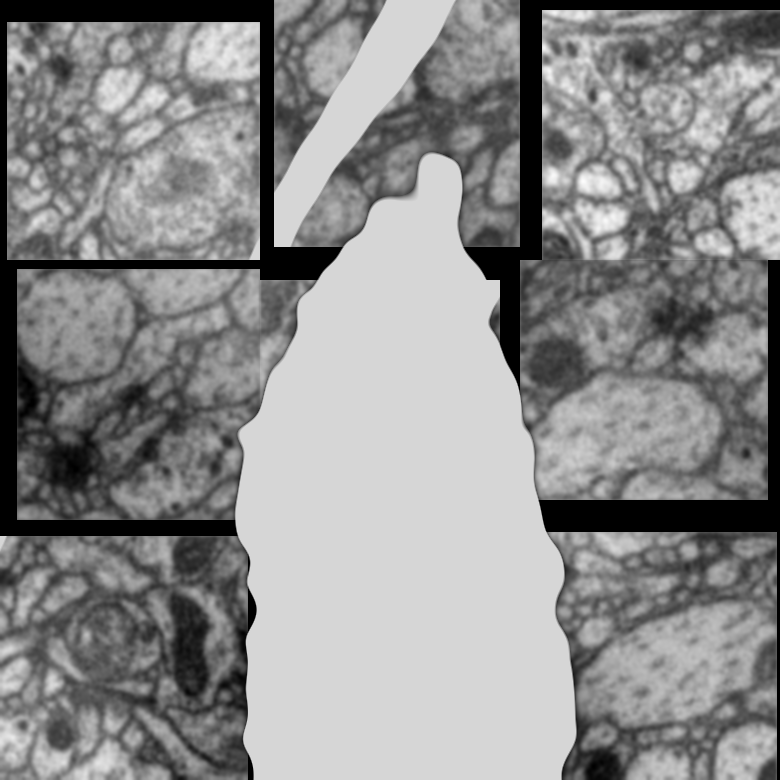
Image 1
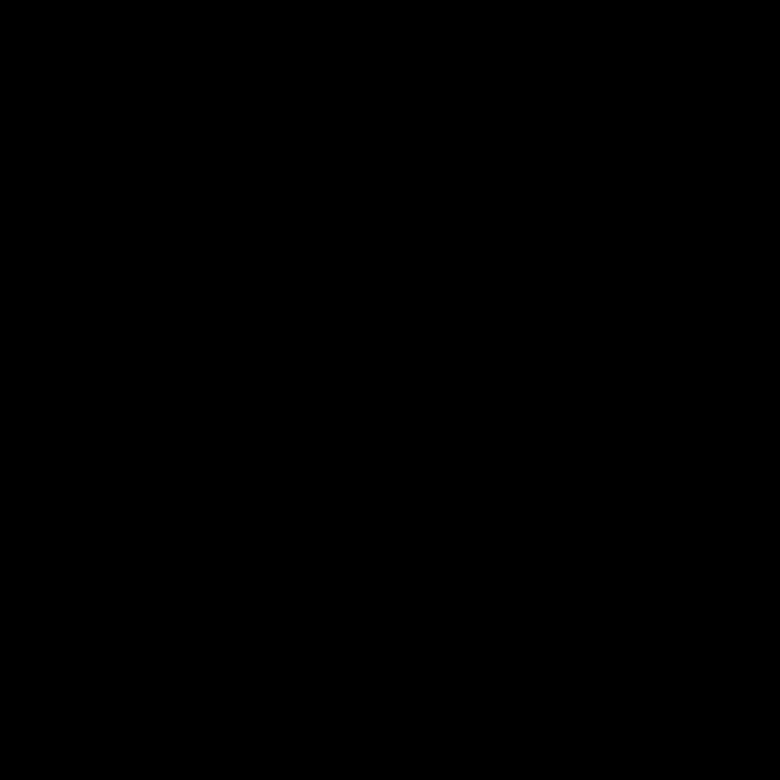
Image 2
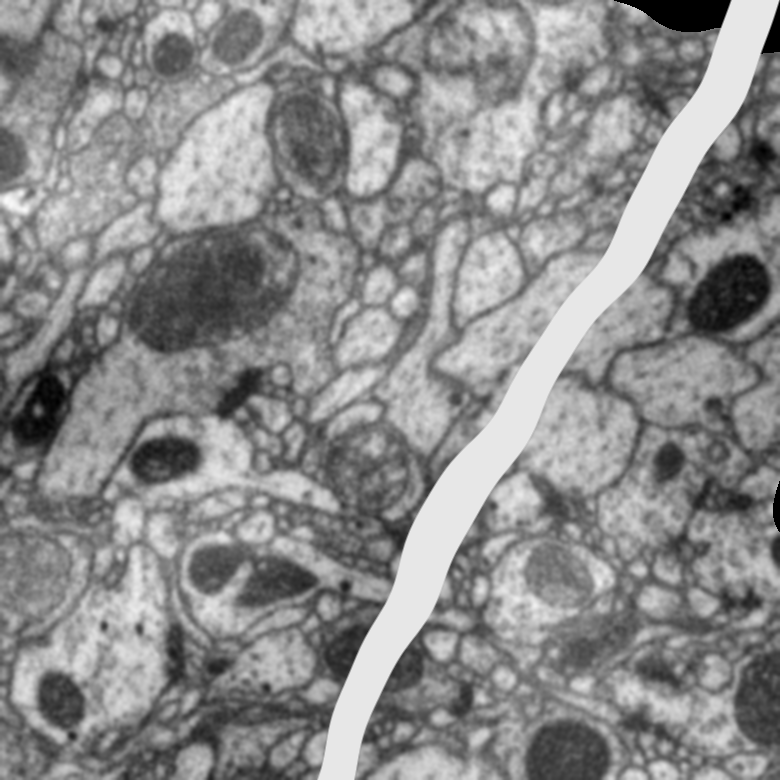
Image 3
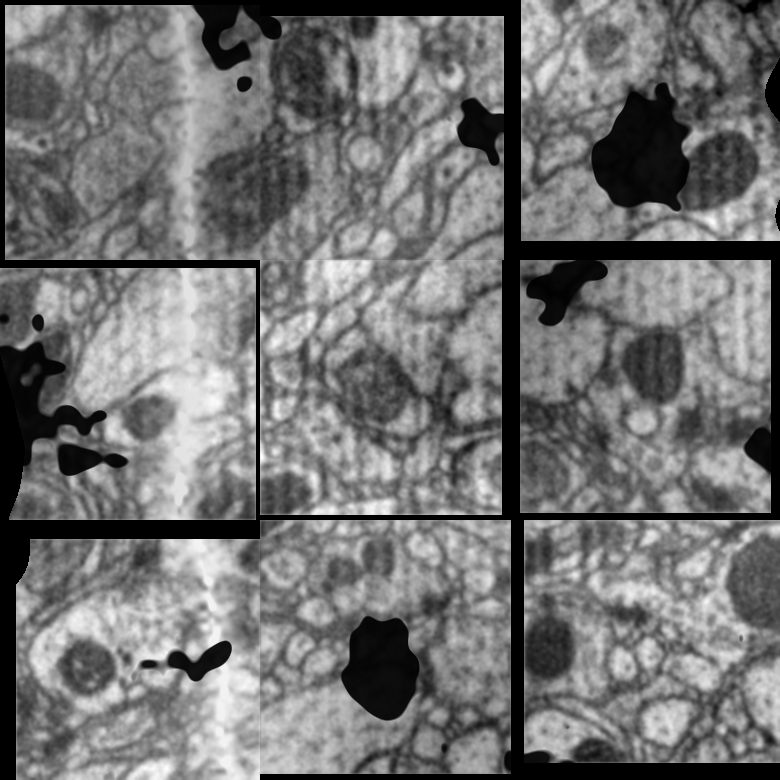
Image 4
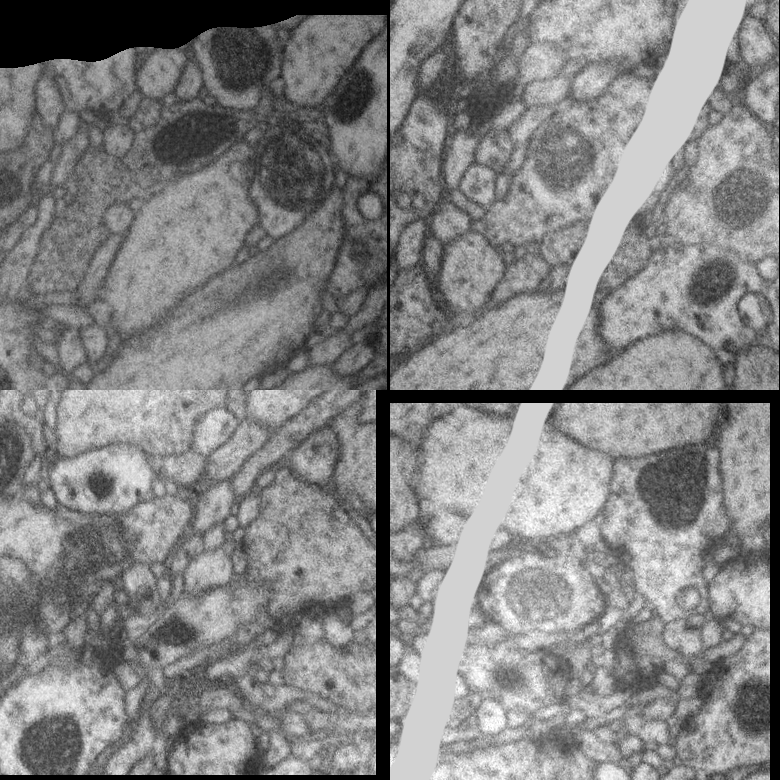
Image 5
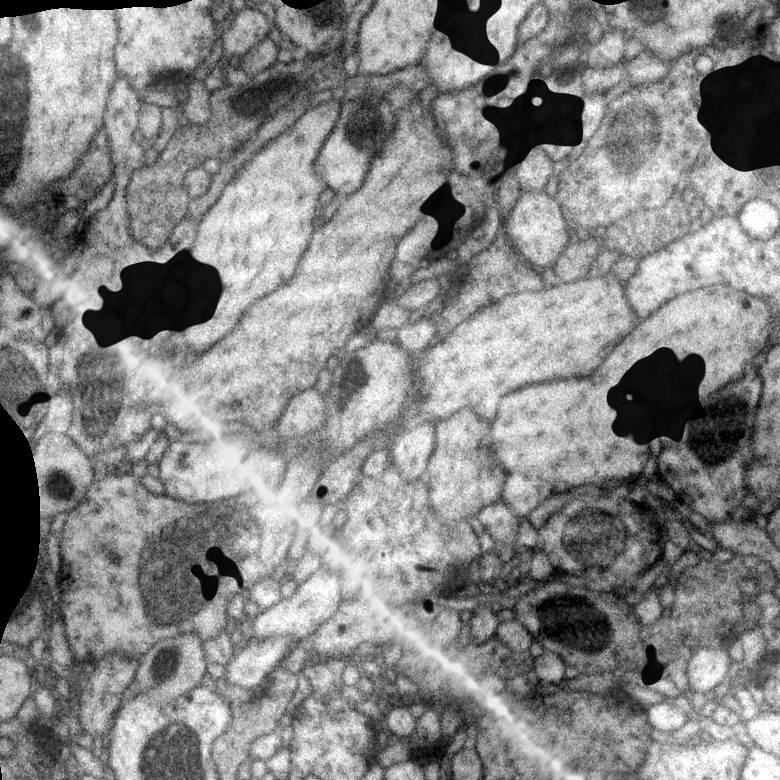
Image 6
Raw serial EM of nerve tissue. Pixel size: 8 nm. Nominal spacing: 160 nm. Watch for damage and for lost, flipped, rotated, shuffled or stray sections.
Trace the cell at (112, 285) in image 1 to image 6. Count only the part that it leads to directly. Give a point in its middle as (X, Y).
(570, 432)

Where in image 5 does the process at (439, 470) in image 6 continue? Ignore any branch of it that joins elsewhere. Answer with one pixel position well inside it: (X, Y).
(371, 478)

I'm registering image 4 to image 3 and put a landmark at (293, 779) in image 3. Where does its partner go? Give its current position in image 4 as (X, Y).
(299, 688)

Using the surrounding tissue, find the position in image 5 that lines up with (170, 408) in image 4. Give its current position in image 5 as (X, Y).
(131, 475)

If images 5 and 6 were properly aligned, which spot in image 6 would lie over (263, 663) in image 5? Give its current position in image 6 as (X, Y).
(383, 657)

